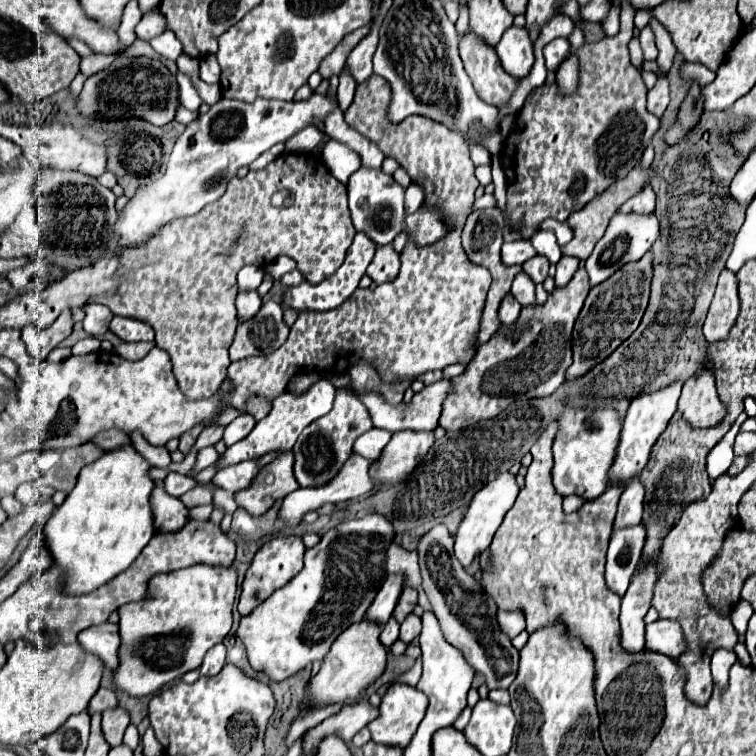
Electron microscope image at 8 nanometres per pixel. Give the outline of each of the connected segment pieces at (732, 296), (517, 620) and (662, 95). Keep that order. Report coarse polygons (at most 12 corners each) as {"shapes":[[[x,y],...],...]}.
{"shapes":[[[722,270],[704,336],[728,336],[738,314],[736,274]],[[498,612],[502,632],[512,640],[524,628],[524,614]],[[658,78],[648,90],[648,112],[662,116],[670,102],[668,80]]]}

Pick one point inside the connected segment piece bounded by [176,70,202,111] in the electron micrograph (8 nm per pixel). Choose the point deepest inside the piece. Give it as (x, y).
(190, 99)

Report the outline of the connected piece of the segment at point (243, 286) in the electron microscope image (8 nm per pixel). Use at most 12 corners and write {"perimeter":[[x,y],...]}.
{"perimeter":[[260,266],[238,272],[240,290],[256,290],[264,278]]}

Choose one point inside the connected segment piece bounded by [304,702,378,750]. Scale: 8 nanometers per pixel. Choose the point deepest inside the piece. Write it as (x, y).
(351, 719)

